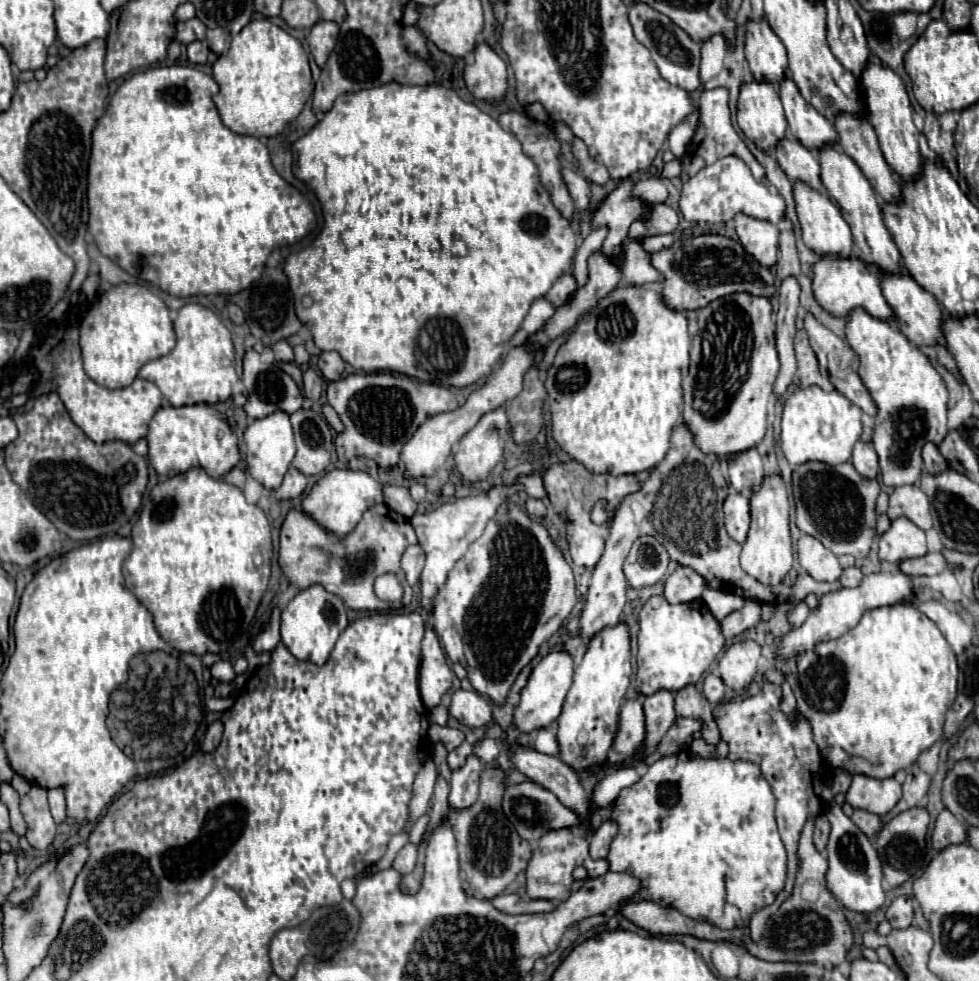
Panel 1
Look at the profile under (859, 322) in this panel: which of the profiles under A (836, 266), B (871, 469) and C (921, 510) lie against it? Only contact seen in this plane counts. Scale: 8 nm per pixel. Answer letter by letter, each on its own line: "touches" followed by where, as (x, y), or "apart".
A: touches (871, 315)
B: touches (877, 458)
C: touches (903, 485)

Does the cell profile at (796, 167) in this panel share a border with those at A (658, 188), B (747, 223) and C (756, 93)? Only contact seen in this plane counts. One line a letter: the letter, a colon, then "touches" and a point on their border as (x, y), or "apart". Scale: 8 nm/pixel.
A: apart
B: apart
C: touches (779, 144)

